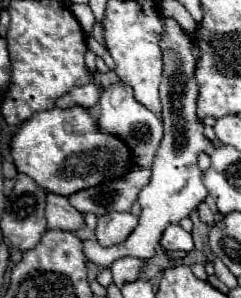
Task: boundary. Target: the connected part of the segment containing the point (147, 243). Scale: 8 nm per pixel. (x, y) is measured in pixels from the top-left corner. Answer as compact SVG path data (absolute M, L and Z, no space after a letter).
M163 16L163 38L159 42L163 52L163 80L159 86L159 98L161 98L161 116L163 116L163 142L159 144L159 150L155 152L155 162L151 166L151 180L139 194L139 204L143 208L139 216L139 226L133 230L133 234L111 248L99 246L97 240L83 240L83 254L89 262L111 268L111 264L125 256L135 256L149 260L155 256L155 250L159 248L159 240L163 236L163 230L171 224L179 224L183 218L187 218L191 212L197 210L199 202L205 200L207 188L203 186L203 172L197 166L197 156L211 146L215 146L209 138L205 138L203 128L205 124L197 118L197 98L199 98L199 84L195 82L195 54L193 54L193 42L185 34L185 30L179 26L175 18Z

